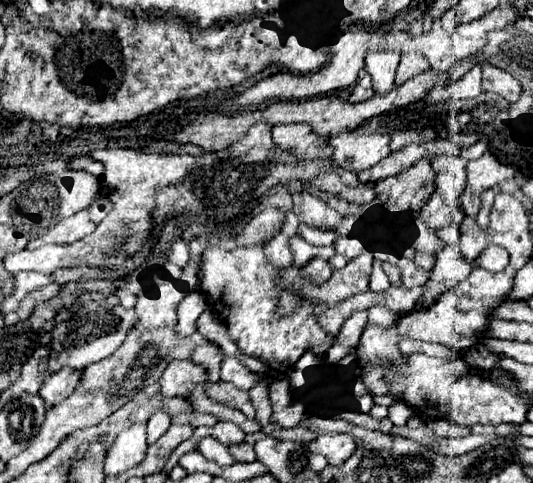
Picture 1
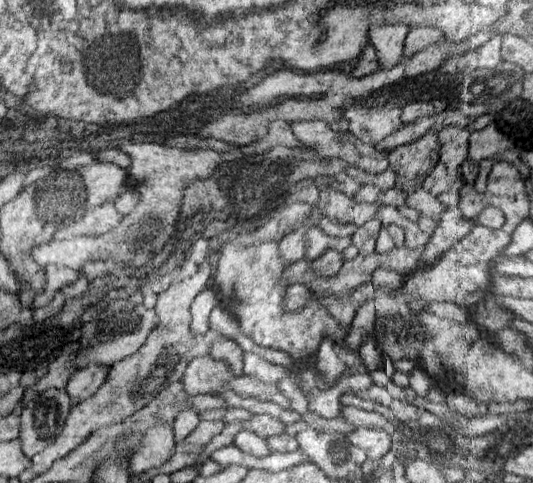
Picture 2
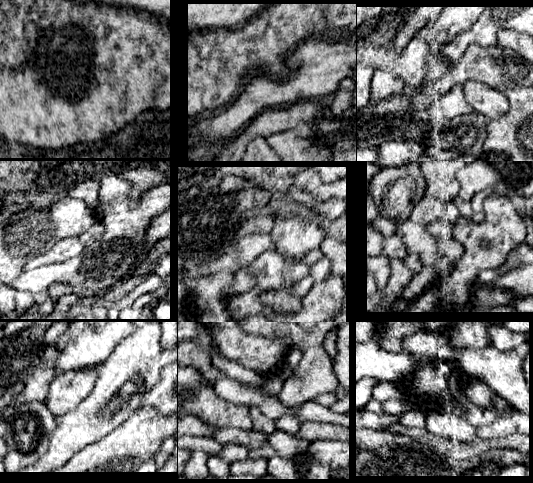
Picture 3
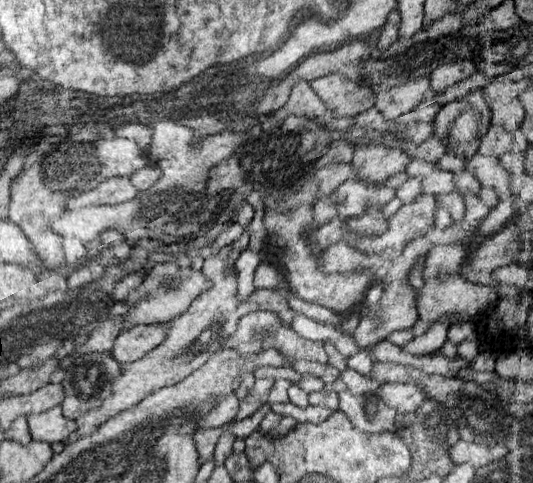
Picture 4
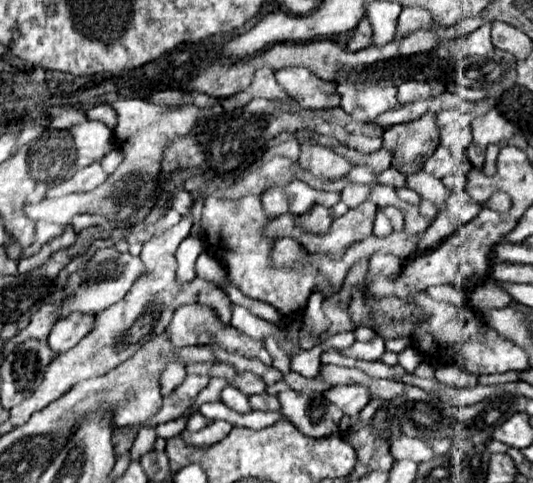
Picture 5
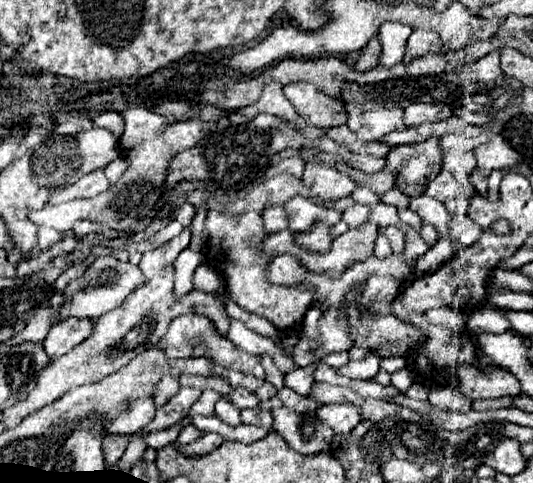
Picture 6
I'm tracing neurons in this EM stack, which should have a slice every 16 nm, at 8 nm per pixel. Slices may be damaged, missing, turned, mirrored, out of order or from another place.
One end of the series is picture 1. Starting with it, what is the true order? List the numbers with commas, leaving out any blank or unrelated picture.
1, 2, 5, 6, 4, 3

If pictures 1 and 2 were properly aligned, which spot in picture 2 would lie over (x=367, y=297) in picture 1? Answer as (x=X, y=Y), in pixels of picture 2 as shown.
(x=372, y=259)

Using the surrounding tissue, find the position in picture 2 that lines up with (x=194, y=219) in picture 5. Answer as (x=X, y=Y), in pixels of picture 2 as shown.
(x=210, y=271)

